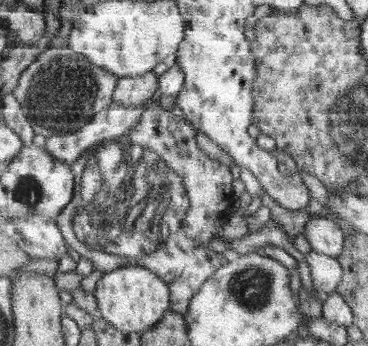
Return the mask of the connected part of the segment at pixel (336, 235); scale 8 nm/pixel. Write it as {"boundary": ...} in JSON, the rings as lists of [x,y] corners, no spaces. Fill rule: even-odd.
{"boundary":[[[315,216],[306,224],[303,235],[312,250],[332,257],[339,257],[351,240],[346,240],[346,232],[336,222]]]}

